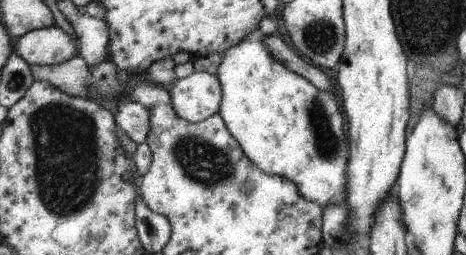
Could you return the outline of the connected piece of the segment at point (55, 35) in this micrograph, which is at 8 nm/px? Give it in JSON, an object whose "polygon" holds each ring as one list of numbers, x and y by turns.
{"polygon":[[41,28,17,39,16,54,30,66,54,66,79,54,70,34,62,28]]}

